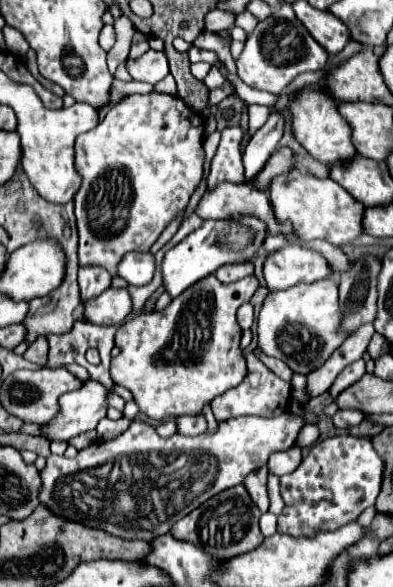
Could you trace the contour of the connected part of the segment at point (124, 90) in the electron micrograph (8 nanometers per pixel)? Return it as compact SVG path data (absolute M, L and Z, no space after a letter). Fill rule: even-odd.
M113 80L113 86L111 86L111 106L115 102L119 102L121 98L129 96L129 94L135 94L135 92L151 92L153 86L151 84L145 84L145 82L137 82L137 80L129 80L129 82L123 82L123 80Z

